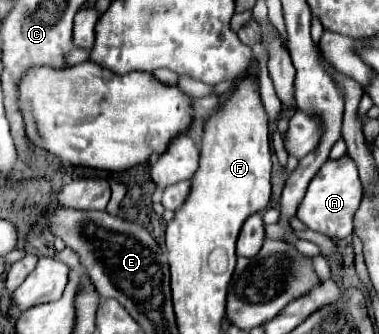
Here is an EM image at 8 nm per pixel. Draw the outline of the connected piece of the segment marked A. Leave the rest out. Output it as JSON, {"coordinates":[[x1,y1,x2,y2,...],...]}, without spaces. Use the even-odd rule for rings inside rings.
{"coordinates":[[346,154,338,160,328,160,312,178,304,200,298,206,298,218,310,230,316,230,328,238,346,238,354,232,354,214,362,202,362,186,354,160]]}

